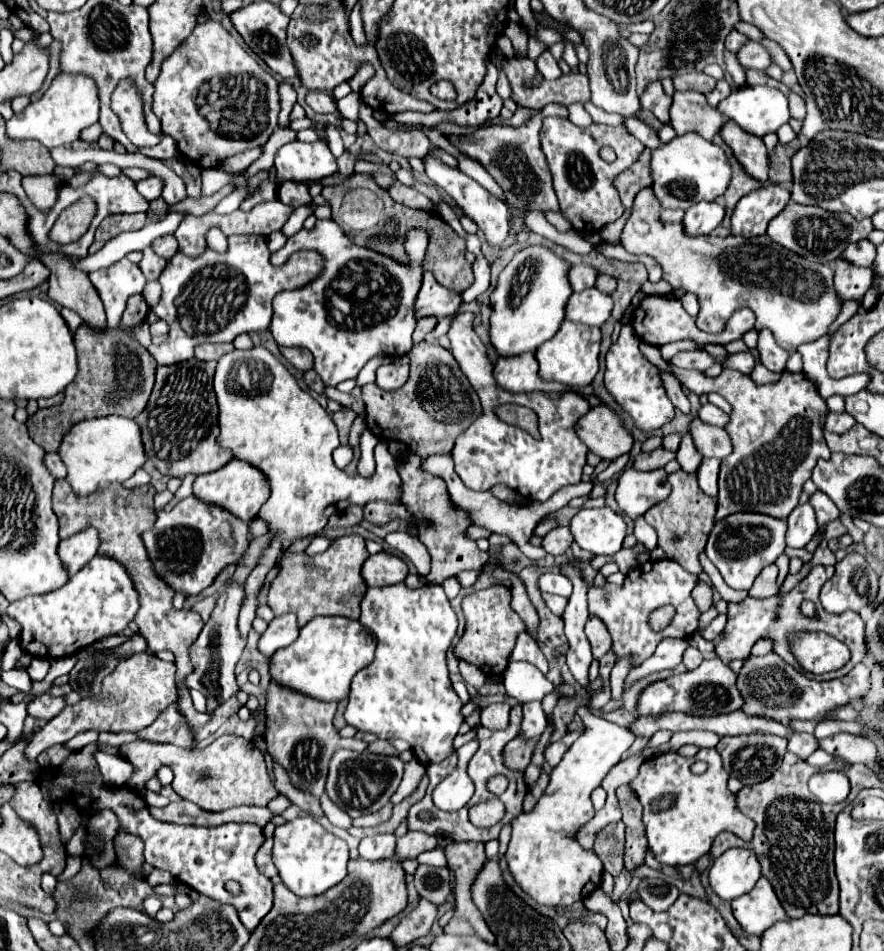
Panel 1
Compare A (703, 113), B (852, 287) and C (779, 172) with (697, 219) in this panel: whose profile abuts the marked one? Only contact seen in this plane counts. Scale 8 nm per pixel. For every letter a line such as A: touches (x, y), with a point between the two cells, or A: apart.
A: apart
B: apart
C: apart

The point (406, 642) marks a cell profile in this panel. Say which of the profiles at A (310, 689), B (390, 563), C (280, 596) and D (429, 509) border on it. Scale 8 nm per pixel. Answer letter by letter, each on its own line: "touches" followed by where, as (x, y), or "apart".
A: touches (373, 657)
B: touches (385, 585)
C: touches (360, 603)
D: touches (433, 583)

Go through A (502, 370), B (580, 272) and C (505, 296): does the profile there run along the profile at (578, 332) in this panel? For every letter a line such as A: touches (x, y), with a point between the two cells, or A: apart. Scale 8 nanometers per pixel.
A: touches (549, 381)
B: apart
C: touches (548, 338)

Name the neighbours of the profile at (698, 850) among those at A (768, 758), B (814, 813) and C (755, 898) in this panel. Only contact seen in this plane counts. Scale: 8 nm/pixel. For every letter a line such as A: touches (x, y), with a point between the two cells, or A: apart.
A: touches (722, 762)
B: touches (733, 832)
C: apart

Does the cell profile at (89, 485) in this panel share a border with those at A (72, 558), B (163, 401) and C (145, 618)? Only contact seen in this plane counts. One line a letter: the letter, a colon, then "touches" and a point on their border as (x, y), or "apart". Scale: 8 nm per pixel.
A: apart
B: touches (140, 438)
C: touches (91, 493)

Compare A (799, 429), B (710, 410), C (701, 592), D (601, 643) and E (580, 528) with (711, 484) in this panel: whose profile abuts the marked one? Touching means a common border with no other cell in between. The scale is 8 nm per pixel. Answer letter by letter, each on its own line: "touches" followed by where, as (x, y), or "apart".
A: touches (718, 478)
B: apart
C: apart
D: apart
E: apart

